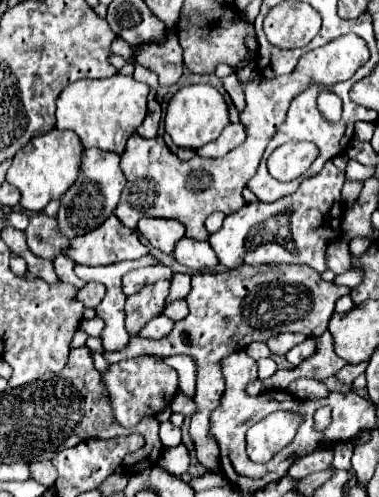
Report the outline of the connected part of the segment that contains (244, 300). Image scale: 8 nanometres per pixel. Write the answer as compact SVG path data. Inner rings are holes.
M242 264L234 270L218 274L194 274L192 290L188 294L190 314L176 322L174 330L162 340L146 340L132 336L128 346L114 352L104 352L108 364L138 356L174 356L190 354L198 364L198 384L196 384L196 412L190 424L190 436L196 444L198 460L208 468L218 468L218 444L210 438L210 414L220 404L224 392L224 378L218 362L236 350L244 350L252 342L266 342L270 336L282 332L302 332L310 338L320 336L328 328L328 320L334 314L334 304L340 296L350 294L350 288L338 286L334 282L322 280L316 270L308 266L288 266L288 264L262 264L250 266ZM268 306L268 316L260 316Z

